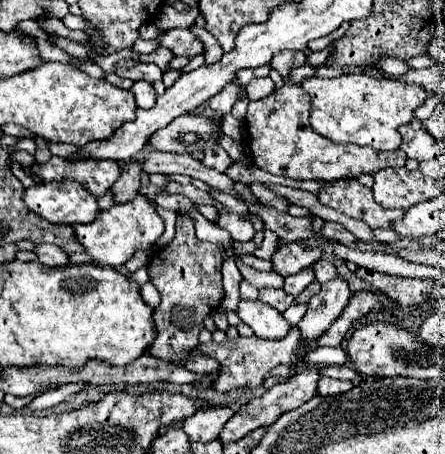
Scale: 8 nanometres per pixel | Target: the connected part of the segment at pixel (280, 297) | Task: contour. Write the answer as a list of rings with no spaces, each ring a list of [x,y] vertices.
[[[264,288],[260,290],[260,296],[258,296],[260,302],[284,312],[286,308],[294,306],[296,304],[296,298],[292,294],[286,294],[284,290],[274,290],[274,288]]]

